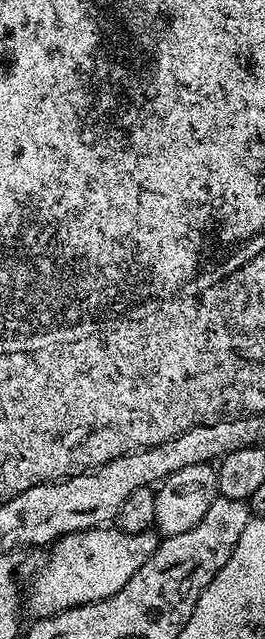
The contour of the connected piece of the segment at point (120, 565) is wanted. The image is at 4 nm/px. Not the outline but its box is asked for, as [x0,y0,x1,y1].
[26,526,161,618]

